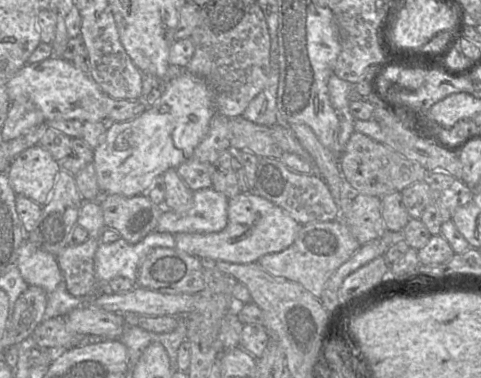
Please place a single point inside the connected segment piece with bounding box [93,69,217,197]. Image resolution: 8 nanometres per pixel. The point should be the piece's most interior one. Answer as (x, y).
(132, 154)

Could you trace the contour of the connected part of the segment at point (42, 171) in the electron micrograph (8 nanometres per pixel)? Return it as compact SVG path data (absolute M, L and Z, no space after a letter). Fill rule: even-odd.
M33 146L18 154L9 164L6 175L16 194L45 205L52 193L61 163L41 146Z

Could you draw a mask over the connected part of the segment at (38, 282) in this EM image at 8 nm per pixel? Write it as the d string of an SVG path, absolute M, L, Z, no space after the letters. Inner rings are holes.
M29 239L20 247L17 268L29 286L41 287L48 294L63 279L56 257L41 250Z

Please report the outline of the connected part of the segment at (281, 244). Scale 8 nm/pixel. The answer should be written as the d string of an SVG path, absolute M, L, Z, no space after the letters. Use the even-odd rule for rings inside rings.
M239 192L229 200L227 226L215 233L179 233L176 248L201 260L213 259L235 264L258 263L265 255L288 248L295 240L300 224L281 207L253 192Z

